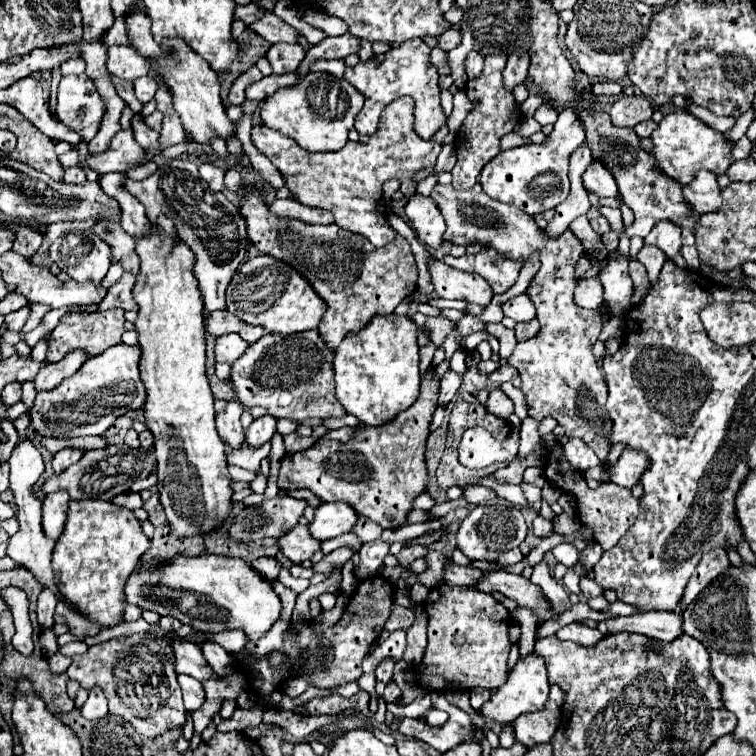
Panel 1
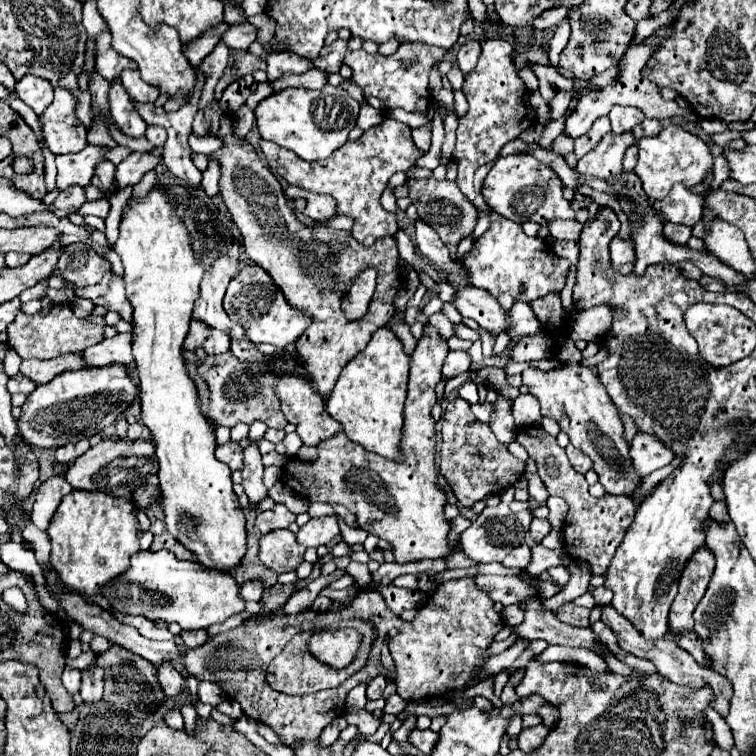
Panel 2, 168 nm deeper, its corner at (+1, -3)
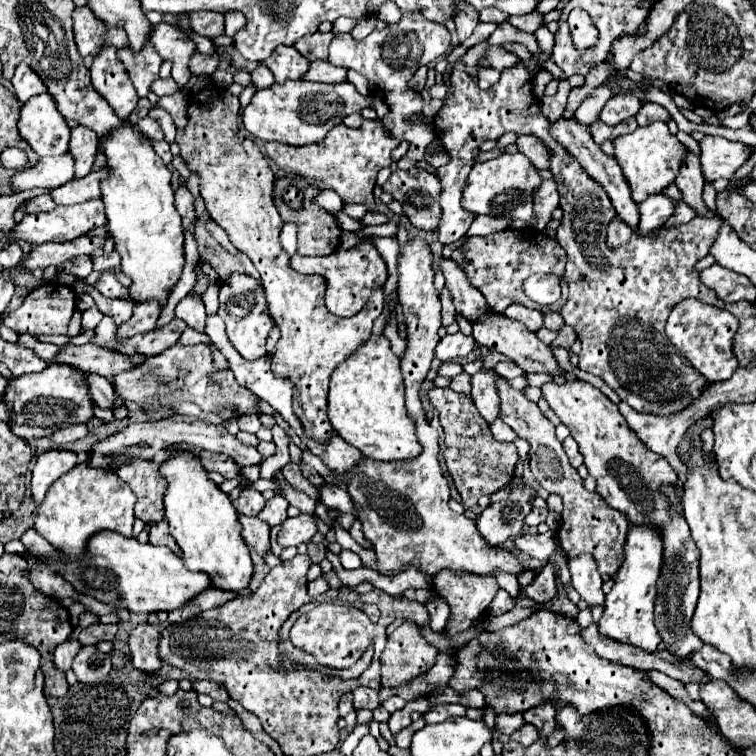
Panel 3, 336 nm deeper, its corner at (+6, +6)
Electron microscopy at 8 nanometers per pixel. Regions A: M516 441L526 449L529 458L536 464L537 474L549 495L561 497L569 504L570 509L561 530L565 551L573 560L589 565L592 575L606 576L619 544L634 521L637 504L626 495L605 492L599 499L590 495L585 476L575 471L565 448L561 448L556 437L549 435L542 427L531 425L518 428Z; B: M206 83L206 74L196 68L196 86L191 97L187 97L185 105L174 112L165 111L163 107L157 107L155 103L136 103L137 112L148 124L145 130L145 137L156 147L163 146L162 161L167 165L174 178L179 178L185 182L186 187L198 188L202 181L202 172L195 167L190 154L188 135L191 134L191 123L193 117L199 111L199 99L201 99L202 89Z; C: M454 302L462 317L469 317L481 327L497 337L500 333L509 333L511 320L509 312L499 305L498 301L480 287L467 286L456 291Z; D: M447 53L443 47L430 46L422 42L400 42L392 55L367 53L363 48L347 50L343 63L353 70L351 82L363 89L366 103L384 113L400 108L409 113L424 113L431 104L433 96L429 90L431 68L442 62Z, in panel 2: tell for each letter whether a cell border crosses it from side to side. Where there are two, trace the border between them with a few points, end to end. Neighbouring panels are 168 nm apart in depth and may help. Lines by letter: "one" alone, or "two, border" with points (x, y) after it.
A: one
B: two, border (148, 125), (159, 125), (165, 130), (166, 138), (163, 146)
C: one
D: one

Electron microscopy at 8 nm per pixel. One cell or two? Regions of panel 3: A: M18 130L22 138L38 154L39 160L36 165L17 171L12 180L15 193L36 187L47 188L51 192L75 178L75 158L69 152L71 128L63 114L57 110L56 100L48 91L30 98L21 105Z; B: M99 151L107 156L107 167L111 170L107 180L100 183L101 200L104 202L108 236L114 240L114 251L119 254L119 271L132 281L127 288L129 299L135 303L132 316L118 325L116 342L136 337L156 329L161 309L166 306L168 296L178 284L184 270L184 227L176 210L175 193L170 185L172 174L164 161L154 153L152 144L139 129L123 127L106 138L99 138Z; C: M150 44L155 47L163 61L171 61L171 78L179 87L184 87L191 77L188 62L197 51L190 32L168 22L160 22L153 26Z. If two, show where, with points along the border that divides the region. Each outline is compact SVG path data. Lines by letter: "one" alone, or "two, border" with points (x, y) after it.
A: two, border (68, 151), (66, 150), (58, 155), (47, 155), (39, 158)
B: two, border (135, 303), (152, 299), (160, 309)
C: one

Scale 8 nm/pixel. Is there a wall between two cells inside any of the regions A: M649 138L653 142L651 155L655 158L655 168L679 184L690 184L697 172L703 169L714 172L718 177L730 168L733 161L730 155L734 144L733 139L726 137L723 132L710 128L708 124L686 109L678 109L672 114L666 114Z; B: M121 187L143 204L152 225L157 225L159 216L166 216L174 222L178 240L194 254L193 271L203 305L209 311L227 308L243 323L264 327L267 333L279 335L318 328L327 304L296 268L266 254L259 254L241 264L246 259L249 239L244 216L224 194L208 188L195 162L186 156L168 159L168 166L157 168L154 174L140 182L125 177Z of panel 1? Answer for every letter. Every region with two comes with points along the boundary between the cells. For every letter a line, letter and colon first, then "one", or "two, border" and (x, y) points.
A: one
B: two, border (241, 264), (232, 274), (224, 291), (224, 300), (227, 307)

